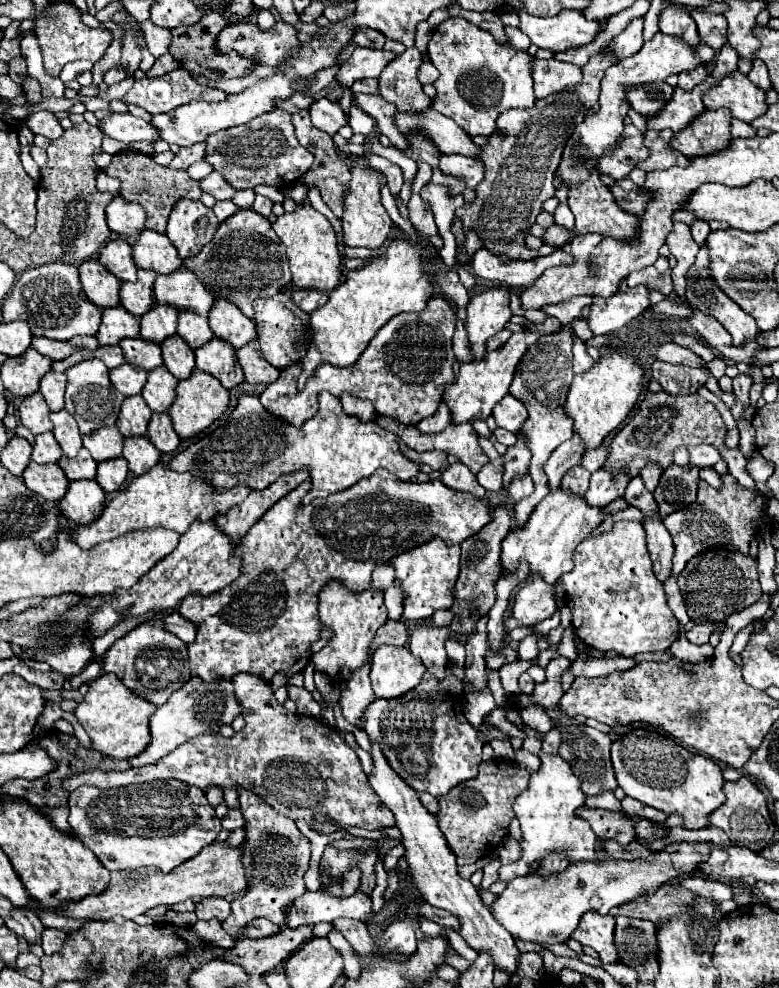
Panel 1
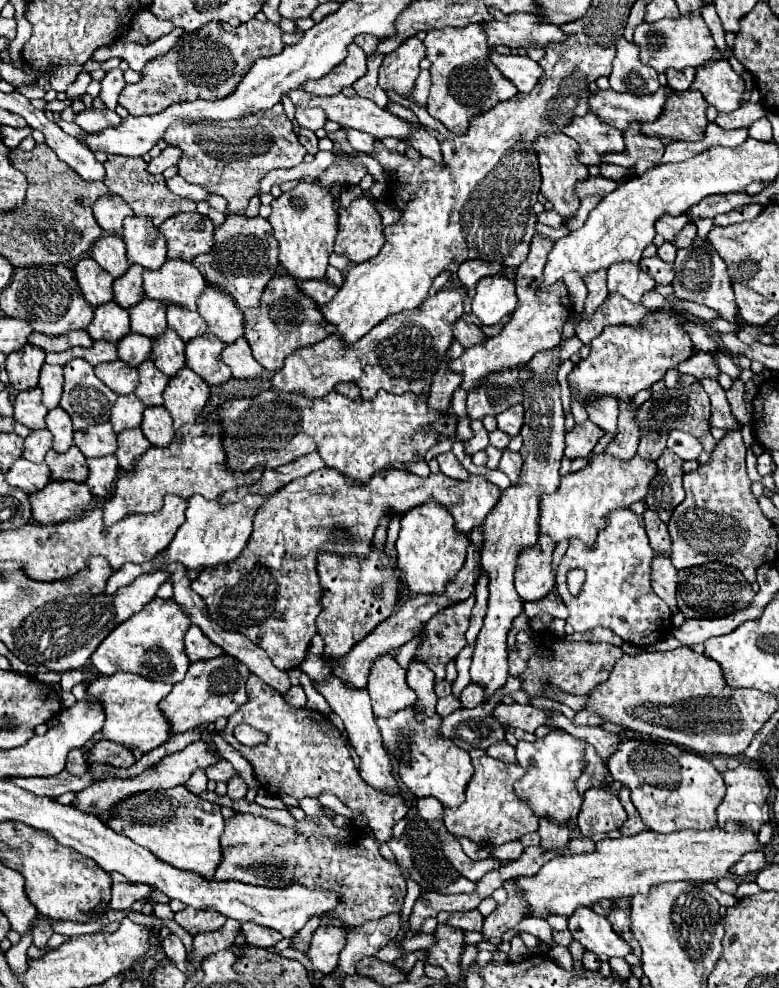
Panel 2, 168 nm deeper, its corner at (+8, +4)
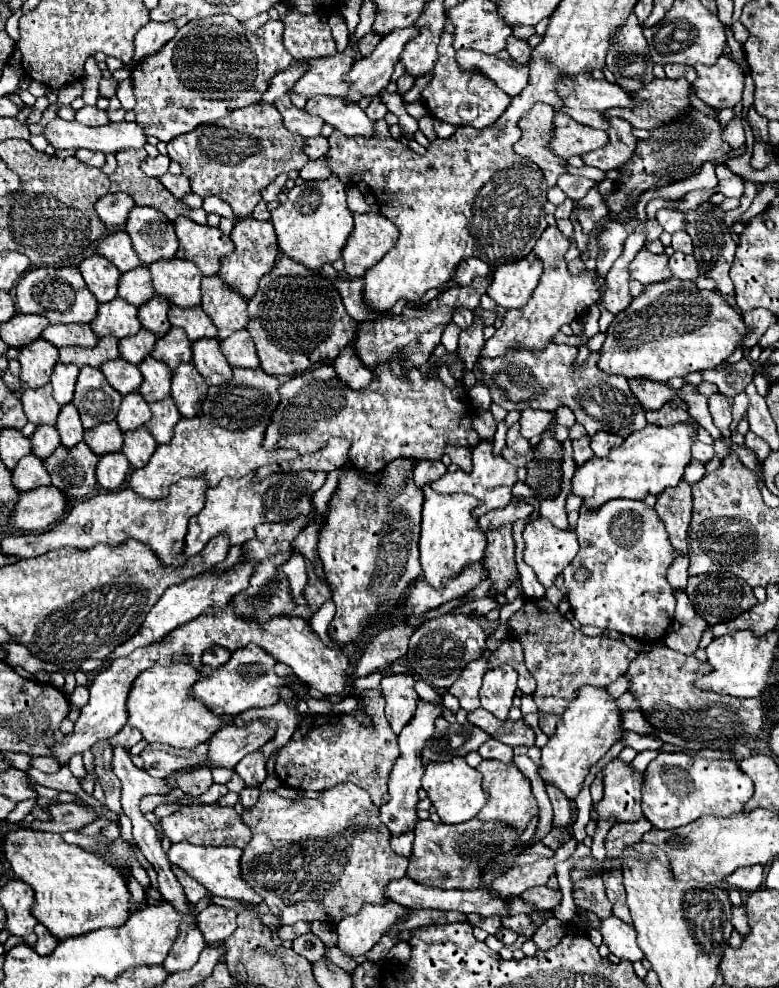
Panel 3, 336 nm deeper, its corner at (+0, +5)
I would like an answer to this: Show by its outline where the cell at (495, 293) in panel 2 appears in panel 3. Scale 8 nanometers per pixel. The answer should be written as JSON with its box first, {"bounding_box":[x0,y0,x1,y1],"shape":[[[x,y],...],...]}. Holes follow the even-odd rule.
{"bounding_box":[487,252,543,310],"shape":[[[531,252],[525,256],[525,260],[499,266],[493,272],[493,282],[489,284],[487,294],[505,310],[521,308],[527,304],[531,292],[535,290],[541,272],[543,264]]]}

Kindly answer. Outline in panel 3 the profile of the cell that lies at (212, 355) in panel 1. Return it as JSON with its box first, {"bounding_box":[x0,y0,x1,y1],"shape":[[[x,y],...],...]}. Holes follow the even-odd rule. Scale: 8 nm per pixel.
{"bounding_box":[193,338,231,386],"shape":[[[201,338],[193,342],[193,366],[209,386],[219,386],[231,378],[231,366],[219,350],[219,340]]]}

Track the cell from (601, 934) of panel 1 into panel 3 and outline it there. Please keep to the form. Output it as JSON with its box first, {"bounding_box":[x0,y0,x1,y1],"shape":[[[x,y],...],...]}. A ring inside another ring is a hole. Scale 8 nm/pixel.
{"bounding_box":[601,916,643,962],"shape":[[[609,916],[601,920],[601,934],[603,934],[603,944],[607,944],[609,952],[615,954],[617,958],[629,962],[643,960],[643,952],[637,946],[635,928],[631,924],[625,924],[617,916]]]}

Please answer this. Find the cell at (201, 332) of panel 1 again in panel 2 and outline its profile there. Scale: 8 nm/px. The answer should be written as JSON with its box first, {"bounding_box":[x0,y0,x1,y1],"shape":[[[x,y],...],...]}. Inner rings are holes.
{"bounding_box":[167,305,205,343],"shape":[[[169,305],[167,309],[167,325],[169,329],[177,331],[177,335],[187,343],[195,337],[205,335],[205,321],[201,319],[201,315],[197,311],[189,311],[189,309],[181,309],[179,305]]]}

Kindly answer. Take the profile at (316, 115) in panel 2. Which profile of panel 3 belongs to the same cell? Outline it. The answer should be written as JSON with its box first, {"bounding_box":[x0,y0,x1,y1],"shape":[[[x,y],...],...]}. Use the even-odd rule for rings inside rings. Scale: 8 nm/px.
{"bounding_box":[275,96,323,138],"shape":[[[281,96],[281,100],[275,100],[275,108],[283,116],[283,124],[289,132],[299,134],[303,138],[319,136],[323,128],[323,120],[319,116],[309,116],[305,110],[299,110],[291,104],[289,96]]]}

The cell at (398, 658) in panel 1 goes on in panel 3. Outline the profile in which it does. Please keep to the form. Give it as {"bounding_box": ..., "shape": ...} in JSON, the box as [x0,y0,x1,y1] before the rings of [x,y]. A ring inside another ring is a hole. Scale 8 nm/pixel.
{"bounding_box":[381,674,417,734],"shape":[[[391,674],[381,680],[381,690],[387,700],[385,716],[395,734],[403,730],[405,724],[413,718],[417,710],[417,692],[415,692],[415,678],[411,674]]]}

